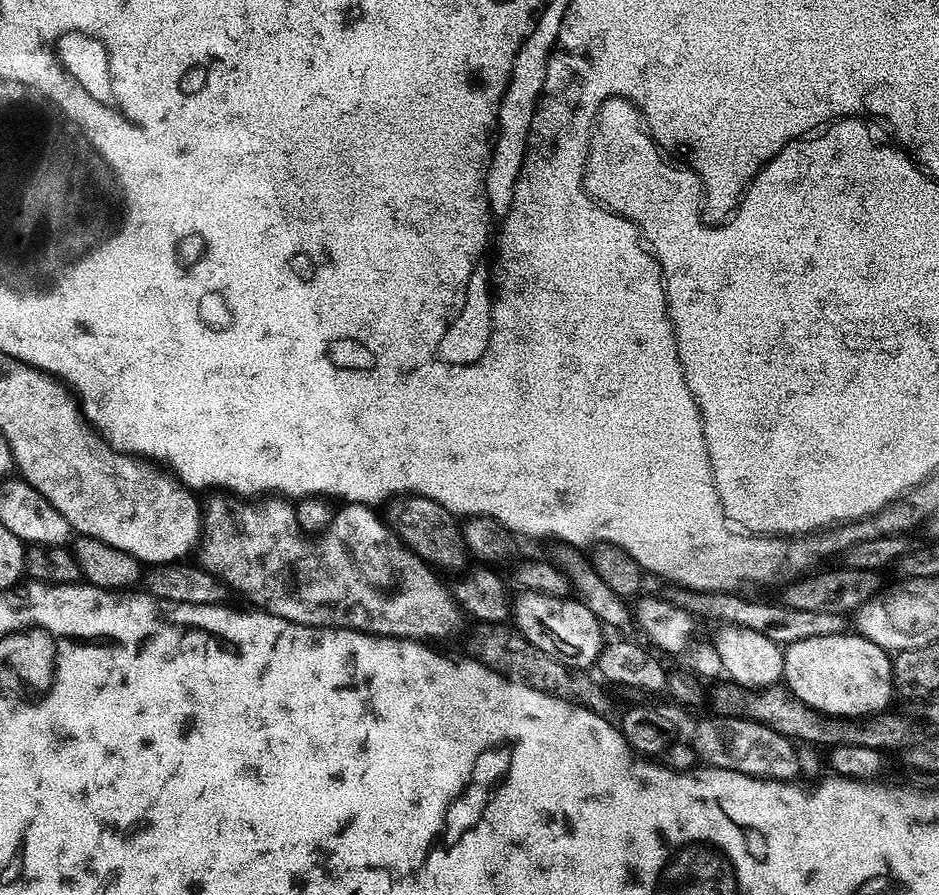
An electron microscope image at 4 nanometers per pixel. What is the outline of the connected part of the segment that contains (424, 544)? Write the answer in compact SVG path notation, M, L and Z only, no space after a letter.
M405 496L397 499L392 506L388 516L386 515L387 523L411 552L421 556L425 562L432 565L433 569L439 570L441 573L456 572L455 574L460 574L469 567L470 557L464 541L461 521L449 509L442 507L441 504L430 498L421 496Z

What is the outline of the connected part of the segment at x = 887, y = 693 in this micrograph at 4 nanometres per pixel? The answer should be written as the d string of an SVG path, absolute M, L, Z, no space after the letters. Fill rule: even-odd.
M847 631L822 638L802 638L802 642L787 645L784 651L783 683L792 695L823 717L869 718L887 709L894 700L892 663L887 651L859 634L848 636Z

